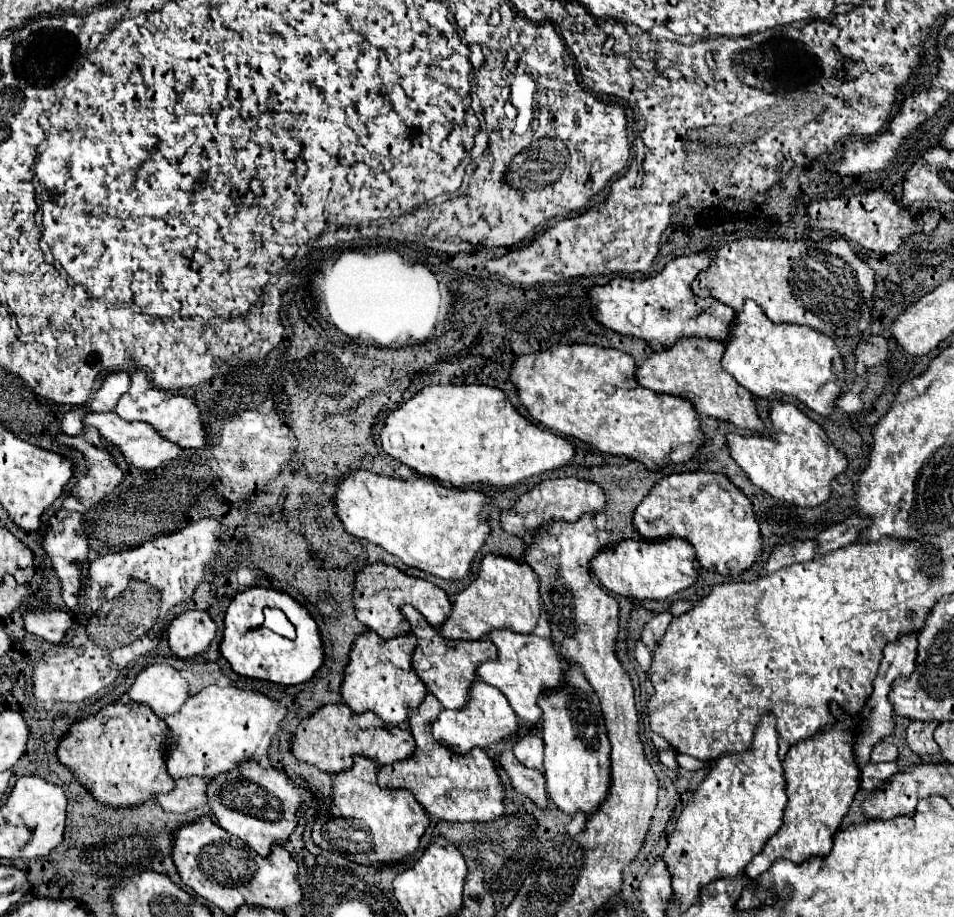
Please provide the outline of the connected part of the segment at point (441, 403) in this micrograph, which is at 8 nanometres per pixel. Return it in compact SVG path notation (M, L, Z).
M428 385L418 391L412 399L394 409L380 431L380 447L396 461L408 465L424 477L432 477L442 485L464 489L474 483L510 487L518 481L530 479L532 475L558 469L566 465L574 447L564 437L544 431L524 419L506 399L500 389L486 385Z

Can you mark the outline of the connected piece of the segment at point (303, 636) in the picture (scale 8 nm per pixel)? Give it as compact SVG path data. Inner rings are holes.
M254 587L254 589L242 591L232 599L232 603L226 611L226 617L224 617L224 635L222 635L218 649L220 649L220 655L230 663L230 667L238 675L250 677L250 679L262 679L262 681L270 681L270 683L278 683L278 685L300 685L300 683L308 681L324 661L318 625L314 623L314 619L306 611L306 607L302 607L296 599L292 599L290 595L286 595L282 591L264 589L264 587ZM264 607L276 607L286 613L286 617L296 627L294 641L284 641L278 635L268 641L258 641L258 635L252 635L254 629L260 629L260 625L248 623L248 617L250 617L250 621L254 617L262 617Z

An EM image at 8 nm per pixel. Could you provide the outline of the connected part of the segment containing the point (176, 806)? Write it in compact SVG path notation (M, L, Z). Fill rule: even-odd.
M186 777L186 779L178 779L174 789L168 793L160 793L156 799L156 803L164 809L164 811L172 811L172 813L186 813L192 811L196 807L206 805L206 781L202 777Z

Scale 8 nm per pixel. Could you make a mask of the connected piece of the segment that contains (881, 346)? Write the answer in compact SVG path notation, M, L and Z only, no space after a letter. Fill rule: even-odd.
M870 335L870 339L862 339L854 349L854 357L858 363L864 363L866 367L886 363L888 361L886 339L880 335Z

